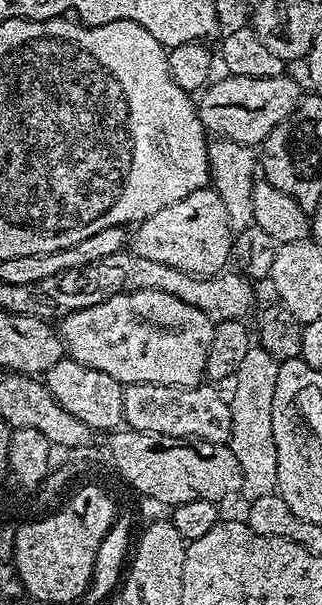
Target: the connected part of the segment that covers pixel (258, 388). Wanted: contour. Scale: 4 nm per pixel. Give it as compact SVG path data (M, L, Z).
M250 347L246 351L246 359L242 359L242 367L238 367L230 404L232 407L232 430L227 444L238 459L238 467L242 467L244 480L243 492L249 498L261 497L277 488L278 451L274 447L274 427L272 426L272 404L274 403L274 383L278 383L278 367L280 362L265 349Z

